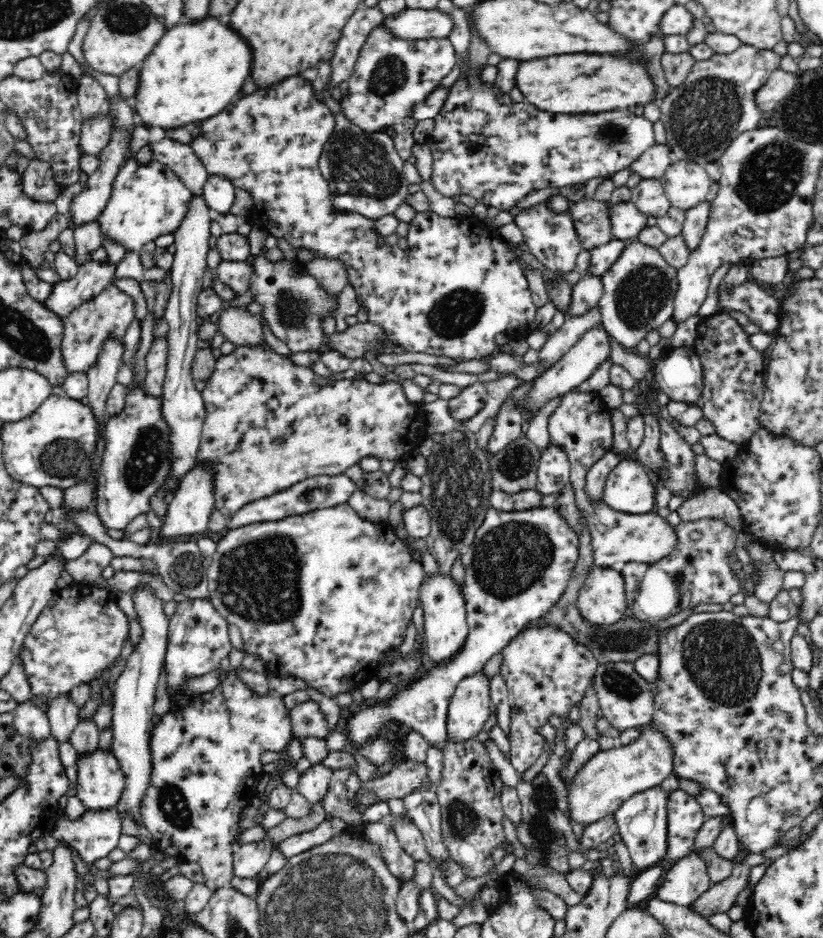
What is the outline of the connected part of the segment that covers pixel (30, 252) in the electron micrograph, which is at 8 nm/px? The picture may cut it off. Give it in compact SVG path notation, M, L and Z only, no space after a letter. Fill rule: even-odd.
M56 213L50 224L41 231L26 232L19 240L23 258L29 266L38 266L48 255L51 242L57 240L65 228L67 228L68 216Z

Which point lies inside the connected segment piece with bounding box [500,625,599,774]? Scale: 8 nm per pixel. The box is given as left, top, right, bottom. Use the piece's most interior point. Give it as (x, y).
(547, 672)

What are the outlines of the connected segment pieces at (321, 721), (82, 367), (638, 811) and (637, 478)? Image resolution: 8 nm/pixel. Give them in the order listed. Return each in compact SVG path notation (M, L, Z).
M312 700L297 703L289 710L290 726L294 737L325 739L327 722L317 703Z
M115 284L108 285L92 300L78 305L67 317L61 342L61 353L65 368L69 372L87 372L100 354L100 346L108 336L122 338L130 322L135 318L135 302L129 294L122 292Z
M658 784L658 786L648 788L644 792L632 794L614 812L618 833L628 848L632 862L638 870L645 870L654 866L666 854L666 832L668 832L666 820L667 800L668 793Z
M626 458L608 474L602 502L616 511L639 515L656 509L656 486L637 460Z

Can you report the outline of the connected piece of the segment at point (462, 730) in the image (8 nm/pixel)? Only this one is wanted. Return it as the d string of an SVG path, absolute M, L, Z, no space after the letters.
M482 670L464 678L449 700L447 735L452 740L476 739L490 718L490 679Z

